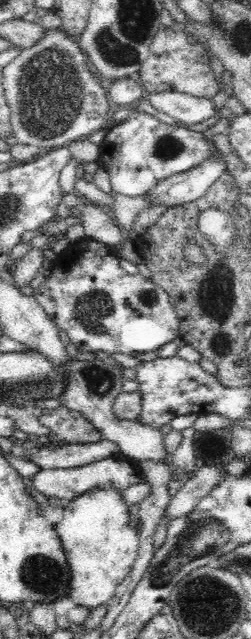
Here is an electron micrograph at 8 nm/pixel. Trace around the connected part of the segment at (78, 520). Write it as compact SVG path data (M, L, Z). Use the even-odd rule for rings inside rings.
M92 488L65 502L63 519L55 524L71 572L67 596L91 611L109 603L138 556L139 529L133 527L136 519L130 515L122 492L115 488Z

